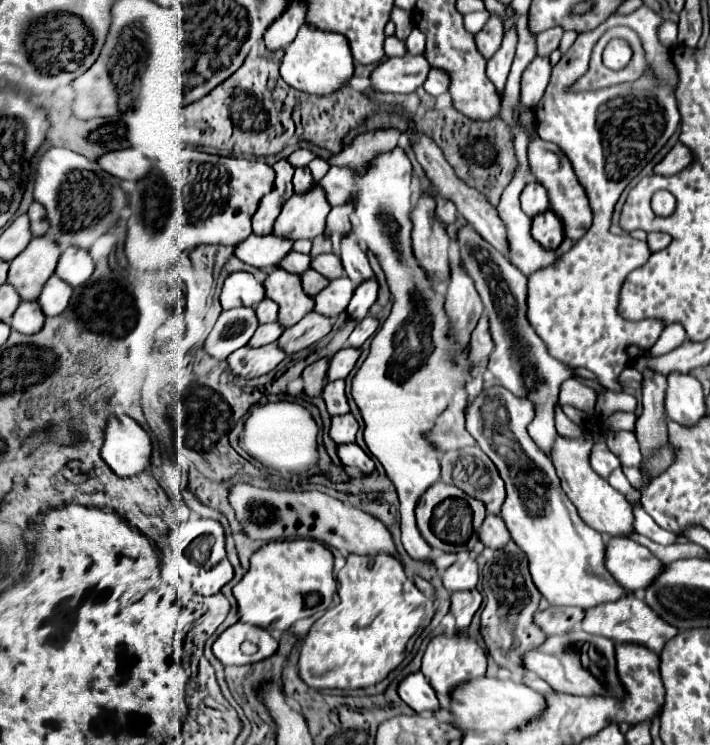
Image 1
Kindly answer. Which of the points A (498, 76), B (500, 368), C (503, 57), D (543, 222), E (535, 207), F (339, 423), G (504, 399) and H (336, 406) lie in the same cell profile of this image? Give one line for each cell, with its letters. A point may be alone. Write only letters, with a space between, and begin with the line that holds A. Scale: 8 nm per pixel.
A C
B
D
E
F
G
H

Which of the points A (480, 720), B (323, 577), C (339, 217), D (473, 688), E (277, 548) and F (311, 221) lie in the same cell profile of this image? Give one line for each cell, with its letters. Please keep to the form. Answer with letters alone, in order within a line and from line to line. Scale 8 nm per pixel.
A D
B E
C
F

